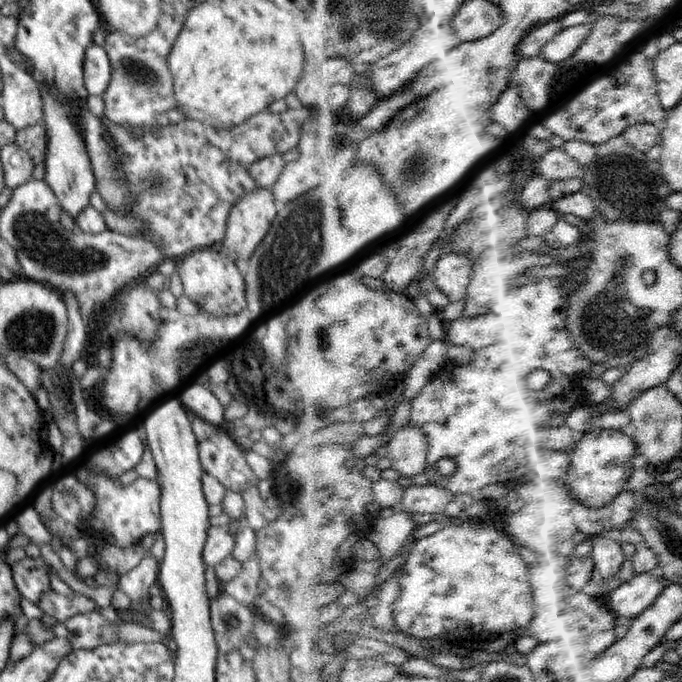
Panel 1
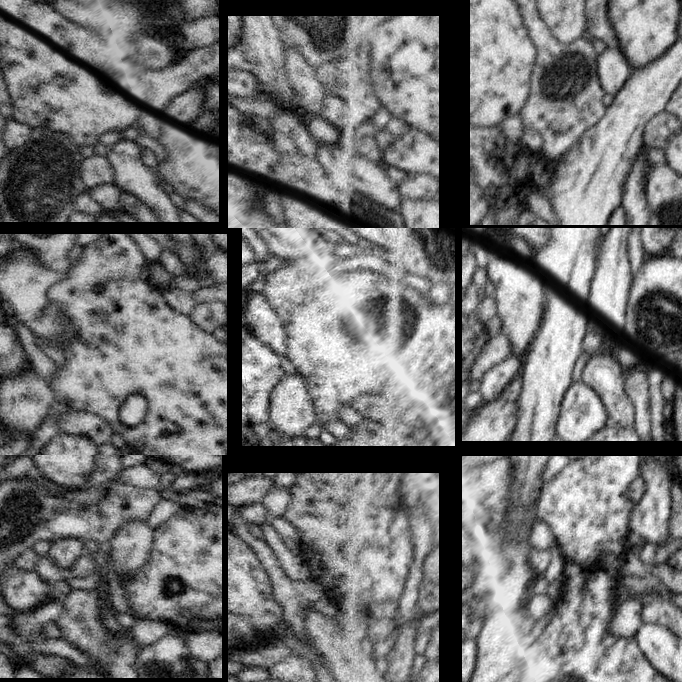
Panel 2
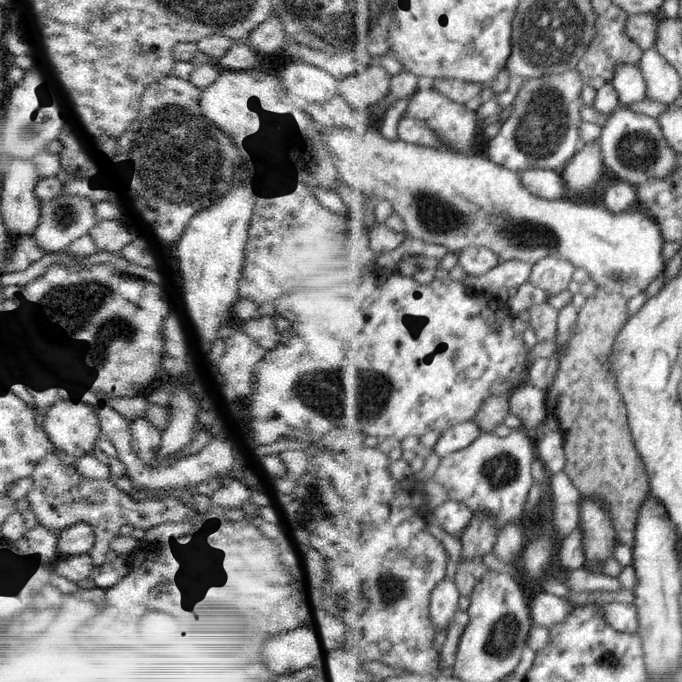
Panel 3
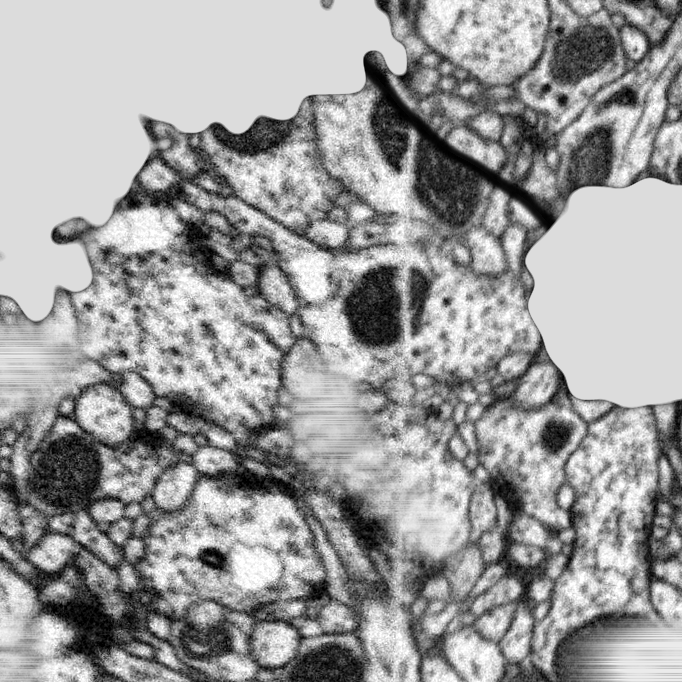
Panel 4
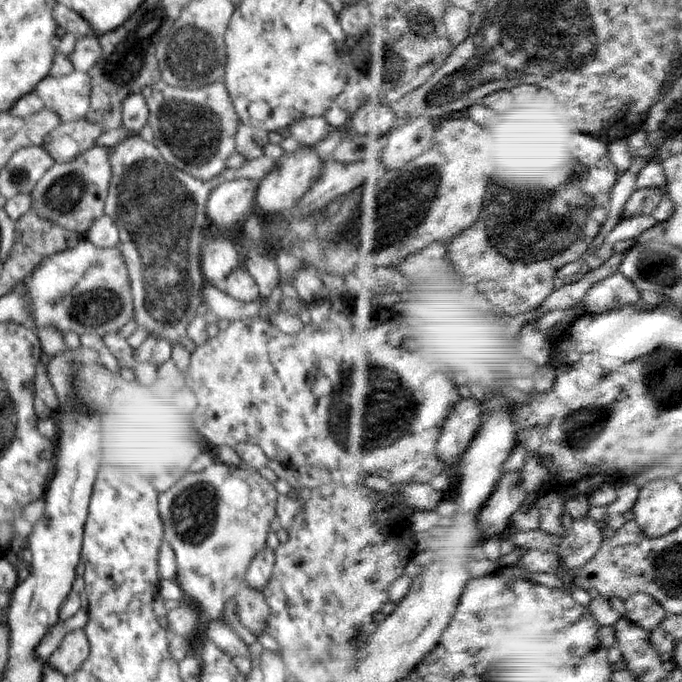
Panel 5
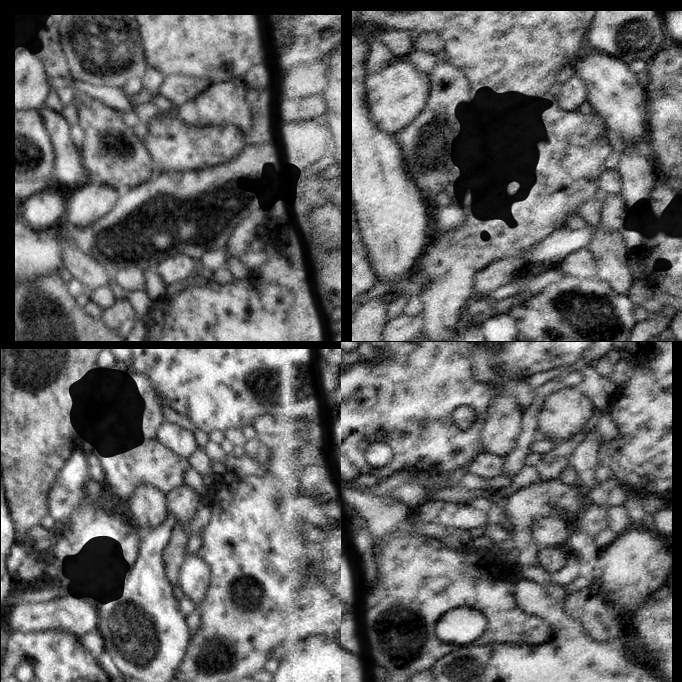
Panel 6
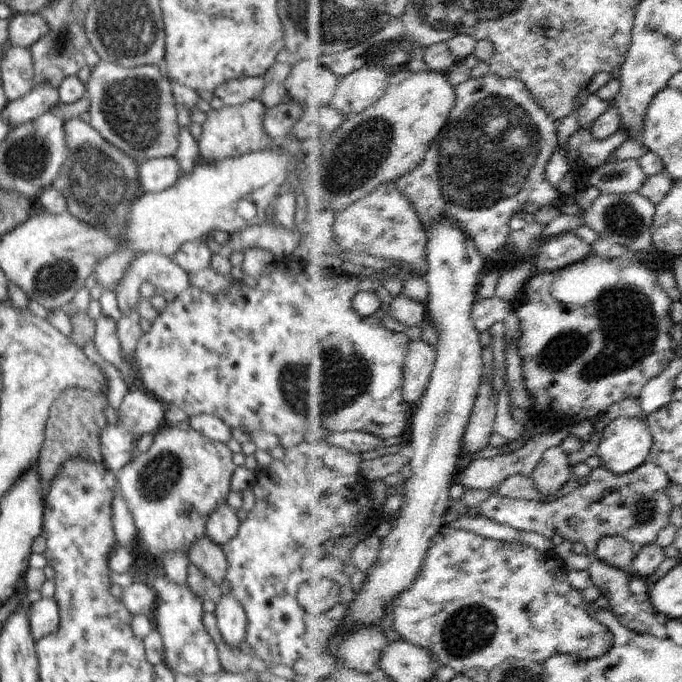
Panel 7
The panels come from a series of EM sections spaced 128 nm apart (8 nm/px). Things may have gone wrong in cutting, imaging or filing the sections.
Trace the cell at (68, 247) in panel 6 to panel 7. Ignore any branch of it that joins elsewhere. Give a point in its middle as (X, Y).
(157, 269)

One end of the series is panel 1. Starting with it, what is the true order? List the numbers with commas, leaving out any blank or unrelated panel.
1, 2, 4, 5, 7, 3, 6

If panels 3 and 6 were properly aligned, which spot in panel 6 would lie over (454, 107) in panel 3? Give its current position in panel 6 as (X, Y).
(203, 111)

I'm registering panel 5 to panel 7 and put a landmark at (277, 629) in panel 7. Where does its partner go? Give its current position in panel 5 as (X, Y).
(306, 666)

